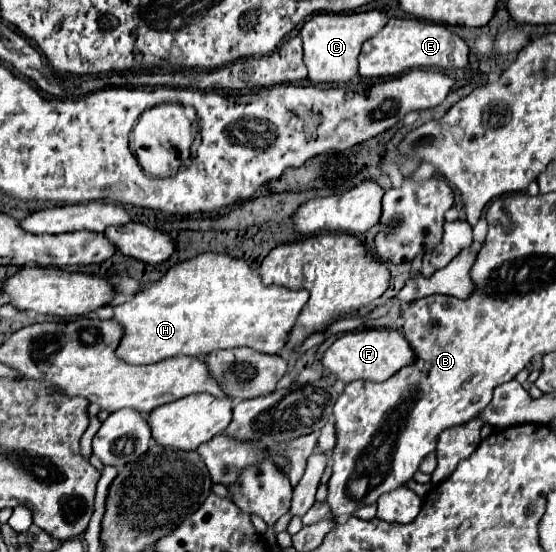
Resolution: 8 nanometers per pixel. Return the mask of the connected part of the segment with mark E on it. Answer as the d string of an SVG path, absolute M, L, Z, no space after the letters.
M389 19L389 23L369 41L363 43L359 55L359 75L361 77L385 77L385 75L401 75L403 71L417 67L465 67L469 59L467 43L445 25L427 23L419 19Z

